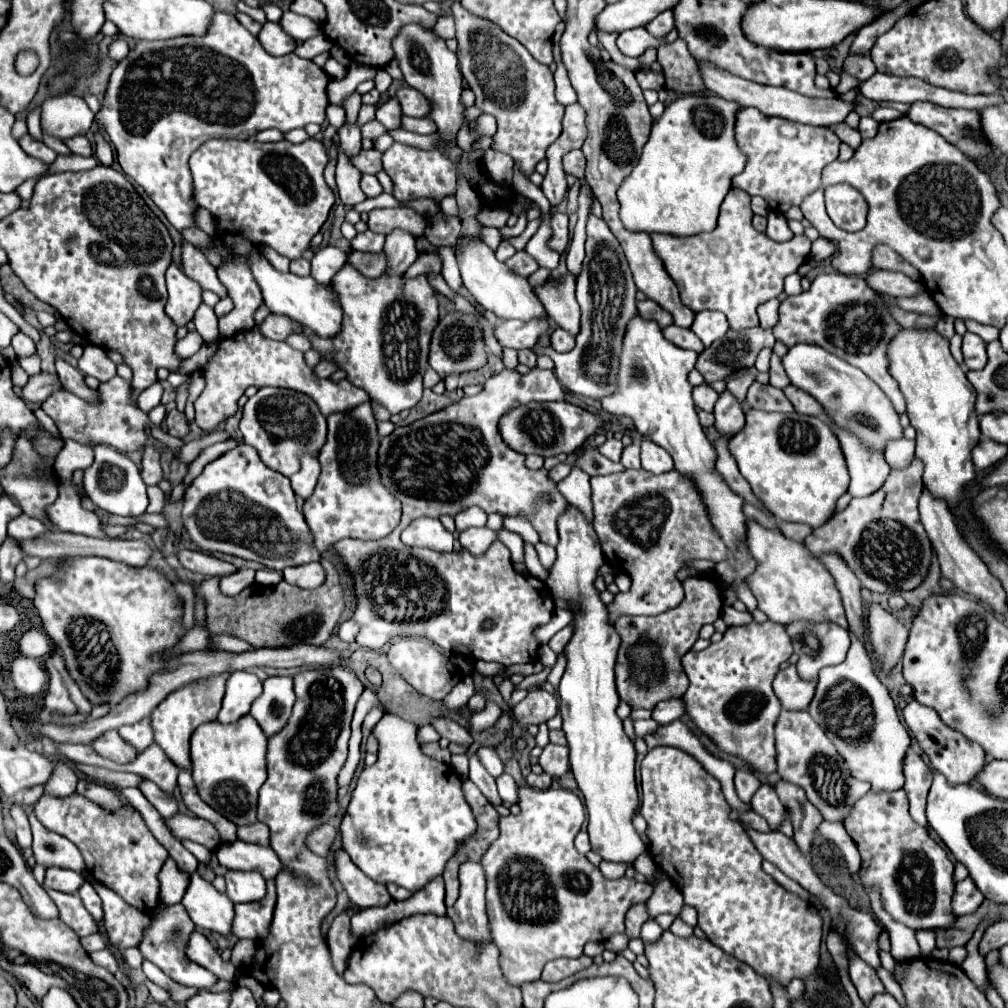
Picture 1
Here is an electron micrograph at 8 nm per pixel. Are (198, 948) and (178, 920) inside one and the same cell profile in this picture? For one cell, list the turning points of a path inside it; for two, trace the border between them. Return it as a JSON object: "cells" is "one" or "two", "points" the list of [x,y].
{"cells":"two","points":[[197,929],[192,934],[192,937],[189,937],[188,949],[186,950],[188,958],[212,973]]}

